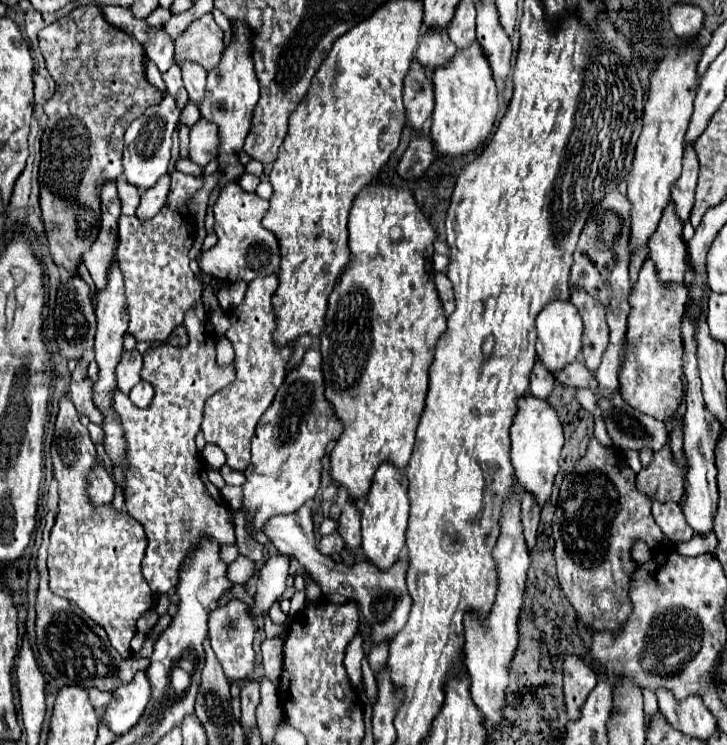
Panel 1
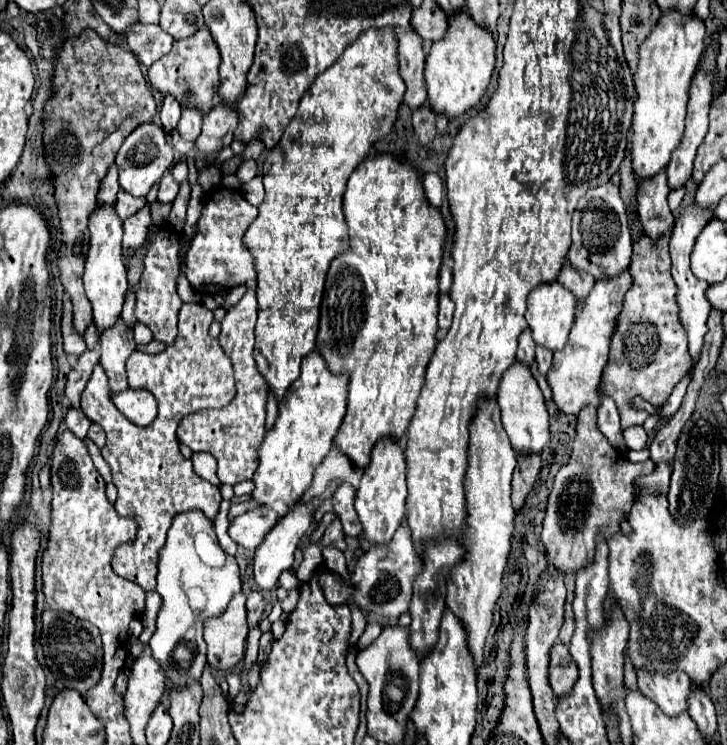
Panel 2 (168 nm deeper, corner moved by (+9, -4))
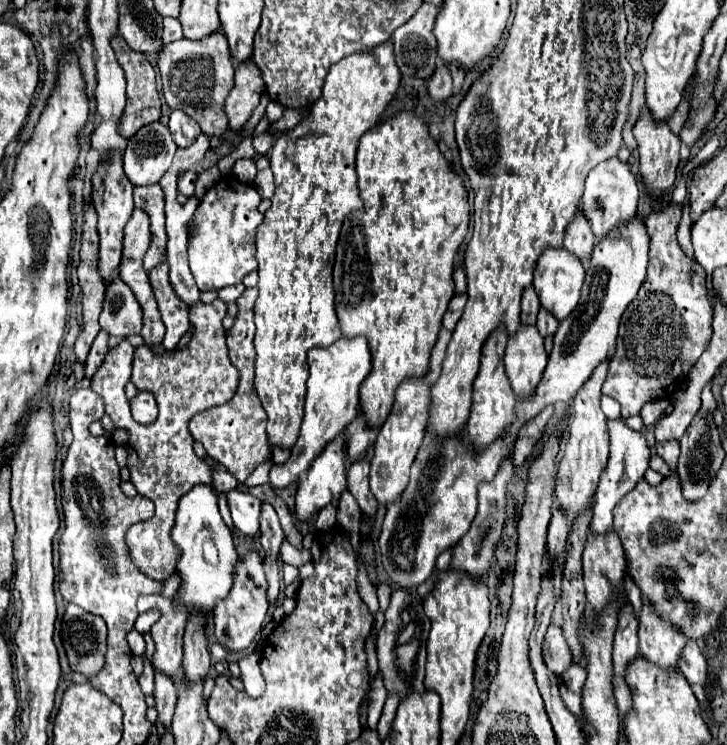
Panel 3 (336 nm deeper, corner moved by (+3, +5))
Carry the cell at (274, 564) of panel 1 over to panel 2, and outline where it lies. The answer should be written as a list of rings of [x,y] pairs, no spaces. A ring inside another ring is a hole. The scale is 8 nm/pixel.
[[[295,503],[255,551],[253,573],[259,591],[271,591],[279,575],[291,567],[293,553],[299,539],[309,529],[311,517],[311,511],[303,503]]]

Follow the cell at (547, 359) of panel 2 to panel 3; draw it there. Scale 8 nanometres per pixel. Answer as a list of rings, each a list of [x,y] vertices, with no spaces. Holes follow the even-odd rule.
[[[541,308],[541,310],[539,310],[539,316],[537,316],[537,328],[541,330],[541,334],[543,334],[543,336],[555,334],[557,326],[559,326],[557,318],[555,318],[553,314],[549,314],[547,308]]]

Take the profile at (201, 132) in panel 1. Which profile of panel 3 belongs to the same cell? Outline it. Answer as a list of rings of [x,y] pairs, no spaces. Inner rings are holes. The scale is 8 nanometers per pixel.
[[[253,60],[241,62],[235,72],[235,88],[231,90],[225,102],[231,130],[241,130],[245,126],[251,112],[259,104],[263,90],[265,90],[265,82],[261,70],[253,66]]]

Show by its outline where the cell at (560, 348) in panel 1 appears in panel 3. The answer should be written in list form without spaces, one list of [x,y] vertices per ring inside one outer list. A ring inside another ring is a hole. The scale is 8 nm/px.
[[[545,248],[541,258],[537,260],[533,286],[537,290],[541,306],[553,312],[557,320],[561,320],[561,318],[567,318],[575,310],[579,302],[579,290],[583,286],[583,280],[585,280],[585,268],[575,254],[571,254],[565,248]]]

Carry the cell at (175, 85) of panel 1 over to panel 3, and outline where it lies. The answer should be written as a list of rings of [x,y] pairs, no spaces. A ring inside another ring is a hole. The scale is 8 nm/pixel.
[[[171,110],[169,132],[173,136],[173,142],[179,148],[187,148],[197,140],[197,136],[201,134],[201,128],[199,128],[197,122],[193,122],[193,118],[183,114],[181,110]]]

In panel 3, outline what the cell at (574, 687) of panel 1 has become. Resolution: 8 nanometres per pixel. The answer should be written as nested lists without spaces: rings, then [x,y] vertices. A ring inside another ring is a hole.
[[[555,624],[547,628],[545,640],[543,640],[543,660],[545,660],[545,666],[557,676],[561,676],[571,666],[571,650],[563,638],[561,628]]]

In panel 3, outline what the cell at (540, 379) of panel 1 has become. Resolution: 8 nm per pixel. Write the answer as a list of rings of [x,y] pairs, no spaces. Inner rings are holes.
[[[527,286],[523,290],[523,298],[521,298],[521,322],[535,324],[539,308],[541,308],[541,304],[539,304],[539,298],[537,298],[533,286]]]

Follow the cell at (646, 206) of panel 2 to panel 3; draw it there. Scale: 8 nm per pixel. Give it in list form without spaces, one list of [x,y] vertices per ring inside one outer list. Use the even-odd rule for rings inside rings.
[[[641,108],[641,116],[633,126],[633,136],[637,140],[637,150],[639,150],[639,162],[641,162],[641,176],[645,186],[649,188],[653,198],[659,198],[663,190],[671,188],[675,182],[675,170],[679,164],[679,138],[669,130],[667,122],[657,122],[649,108]]]

